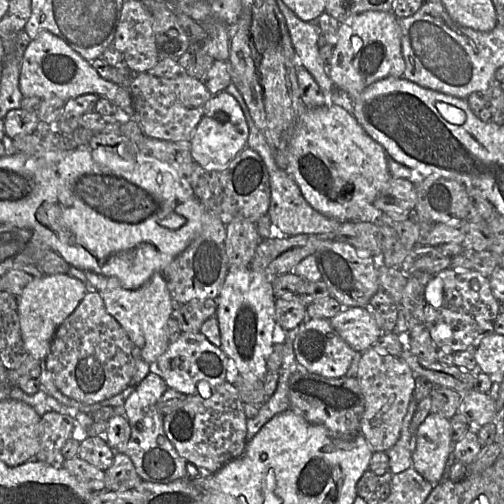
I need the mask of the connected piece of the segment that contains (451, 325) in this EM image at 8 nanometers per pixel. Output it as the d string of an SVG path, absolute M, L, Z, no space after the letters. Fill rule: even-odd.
M448 268L437 273L426 287L425 299L425 326L438 348L452 352L476 349L485 336L495 332L499 301L492 294L489 278L477 271Z

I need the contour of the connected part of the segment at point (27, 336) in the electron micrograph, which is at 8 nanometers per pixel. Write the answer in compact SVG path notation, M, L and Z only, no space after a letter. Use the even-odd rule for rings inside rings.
M67 274L43 275L29 283L17 297L18 315L24 346L29 355L46 359L58 327L77 308L87 294L80 280Z

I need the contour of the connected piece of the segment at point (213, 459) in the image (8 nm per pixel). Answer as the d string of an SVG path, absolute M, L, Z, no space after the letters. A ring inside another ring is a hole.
M223 382L205 394L188 395L174 411L164 415L164 431L177 452L206 473L216 473L240 457L246 448L247 420L235 384Z

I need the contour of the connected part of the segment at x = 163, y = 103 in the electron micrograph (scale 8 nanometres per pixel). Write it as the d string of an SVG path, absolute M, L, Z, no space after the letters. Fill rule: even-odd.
M181 73L174 79L138 74L130 83L135 119L143 134L165 141L190 141L212 94L205 84Z

